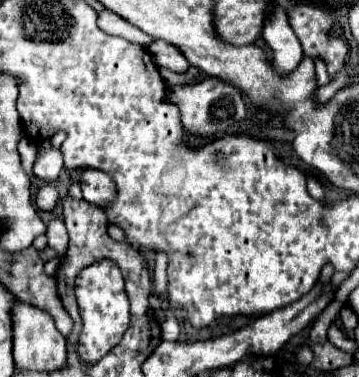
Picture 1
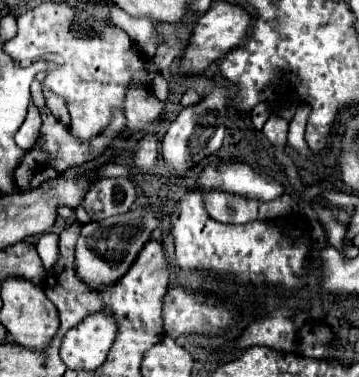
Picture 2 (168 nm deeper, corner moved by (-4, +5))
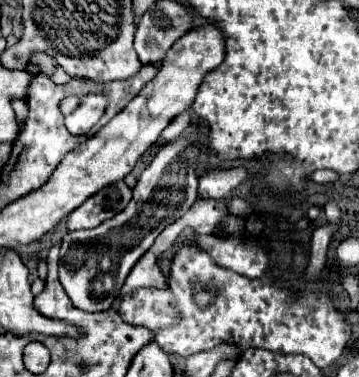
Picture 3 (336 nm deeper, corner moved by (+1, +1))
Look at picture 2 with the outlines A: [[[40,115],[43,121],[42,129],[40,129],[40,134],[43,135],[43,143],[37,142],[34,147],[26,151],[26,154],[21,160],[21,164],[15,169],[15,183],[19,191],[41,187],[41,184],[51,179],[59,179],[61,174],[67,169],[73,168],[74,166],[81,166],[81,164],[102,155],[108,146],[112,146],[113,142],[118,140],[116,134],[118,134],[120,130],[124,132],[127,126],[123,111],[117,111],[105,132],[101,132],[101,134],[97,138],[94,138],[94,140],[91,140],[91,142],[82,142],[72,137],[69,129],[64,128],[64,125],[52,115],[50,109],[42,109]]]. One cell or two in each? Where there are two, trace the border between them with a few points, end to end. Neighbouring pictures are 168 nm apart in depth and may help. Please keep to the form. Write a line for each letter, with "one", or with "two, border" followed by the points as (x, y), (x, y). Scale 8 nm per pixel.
A: one

